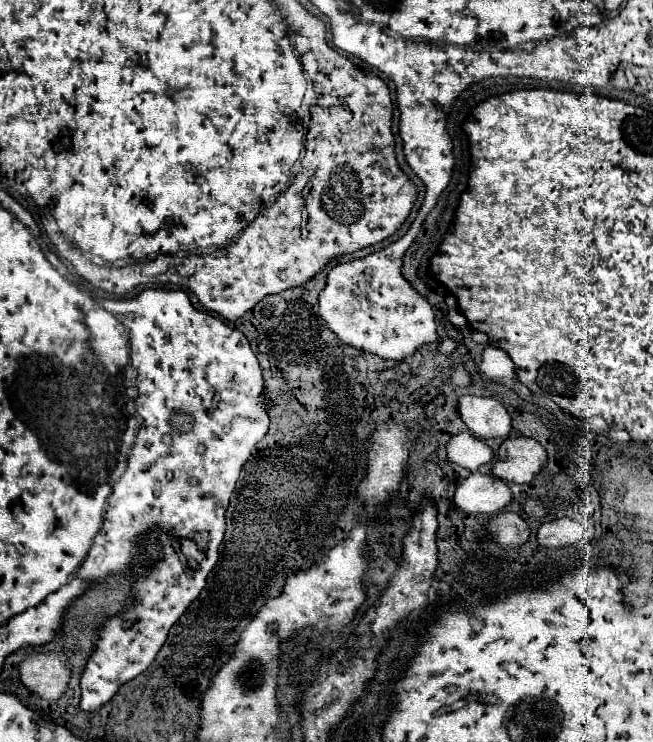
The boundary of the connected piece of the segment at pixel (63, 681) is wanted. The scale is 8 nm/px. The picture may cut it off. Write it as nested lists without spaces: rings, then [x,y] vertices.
[[[52,654],[26,658],[20,664],[20,680],[38,696],[46,700],[58,700],[66,692],[70,680],[68,656]]]

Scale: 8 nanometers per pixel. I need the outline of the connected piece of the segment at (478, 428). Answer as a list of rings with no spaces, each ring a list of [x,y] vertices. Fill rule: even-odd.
[[[462,396],[460,416],[478,438],[506,438],[510,434],[510,416],[494,398]]]

